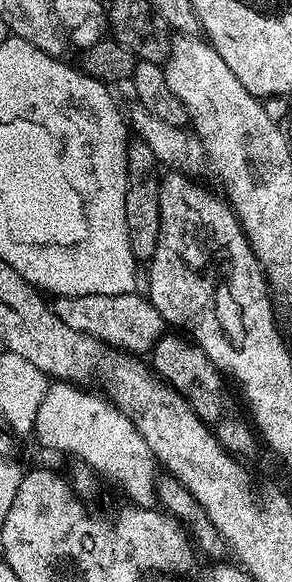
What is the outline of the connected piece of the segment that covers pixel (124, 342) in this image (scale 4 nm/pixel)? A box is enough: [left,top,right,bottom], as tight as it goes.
[52,294,166,356]

